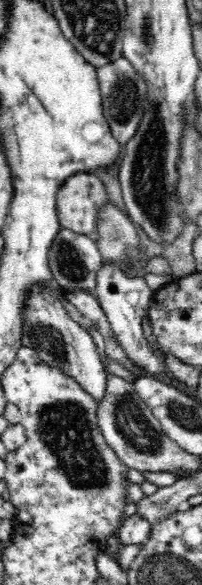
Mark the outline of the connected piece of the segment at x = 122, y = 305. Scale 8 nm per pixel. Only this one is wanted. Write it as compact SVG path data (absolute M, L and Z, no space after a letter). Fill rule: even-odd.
M103 260L95 273L94 295L100 302L109 319L110 327L117 336L117 340L125 354L141 368L145 368L148 376L155 376L163 380L174 382L164 374L164 364L151 352L142 331L142 318L147 316L153 291L147 286L143 276L127 275L117 262Z

